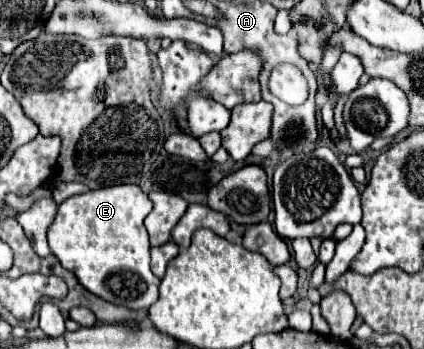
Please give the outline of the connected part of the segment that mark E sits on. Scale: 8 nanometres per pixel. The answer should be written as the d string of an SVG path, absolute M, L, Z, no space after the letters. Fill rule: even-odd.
M112 185L82 195L74 195L58 205L54 223L48 229L50 251L58 257L64 269L70 269L82 287L96 297L128 309L148 309L158 299L160 279L150 271L150 243L144 227L146 215L152 211L148 195L138 185Z

